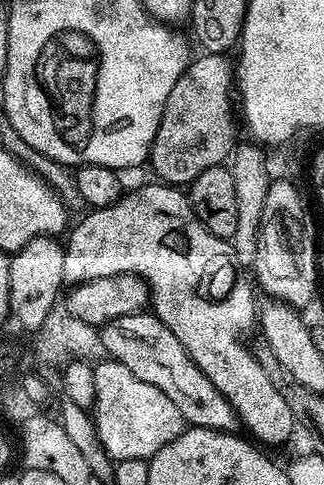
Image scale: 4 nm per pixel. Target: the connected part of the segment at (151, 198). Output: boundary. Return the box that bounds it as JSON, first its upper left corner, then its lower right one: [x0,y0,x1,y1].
[63,183,295,444]

